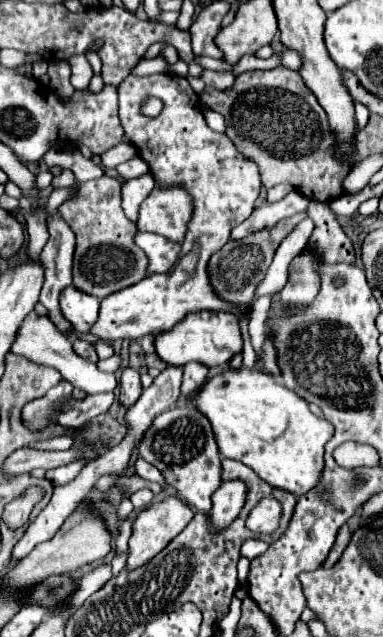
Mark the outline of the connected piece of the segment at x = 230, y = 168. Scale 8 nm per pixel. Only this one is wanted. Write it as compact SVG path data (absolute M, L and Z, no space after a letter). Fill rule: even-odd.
M128 76L118 86L118 102L122 128L126 138L138 148L138 156L148 162L160 184L184 184L194 198L196 210L188 224L188 234L174 268L166 274L152 274L138 284L104 298L98 322L92 326L92 334L102 340L136 340L168 332L190 312L224 310L236 314L236 306L222 300L210 286L206 264L210 256L230 240L230 230L244 222L254 210L254 202L262 188L258 166L250 158L240 156L226 134L218 134L208 128L200 110L198 94L182 76ZM146 96L158 96L164 102L164 108L156 118L140 114L140 104L136 104L136 100L144 100Z

